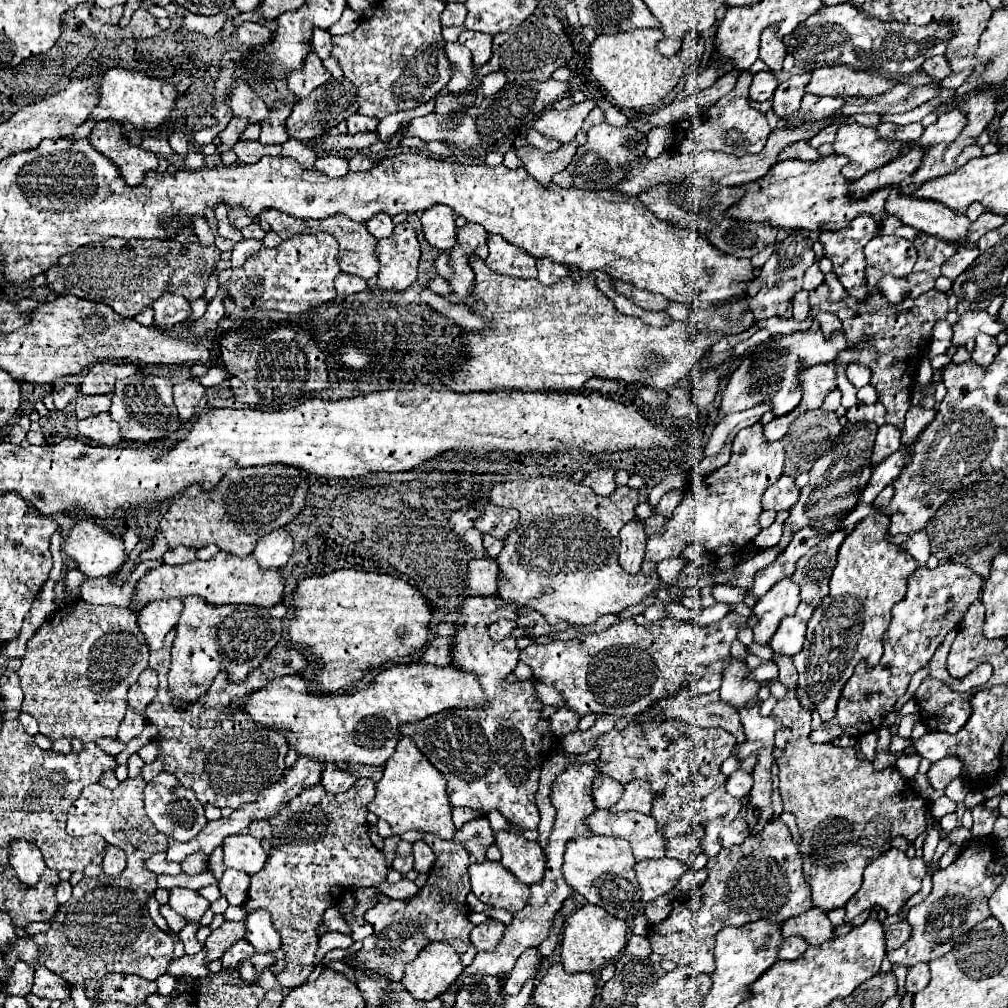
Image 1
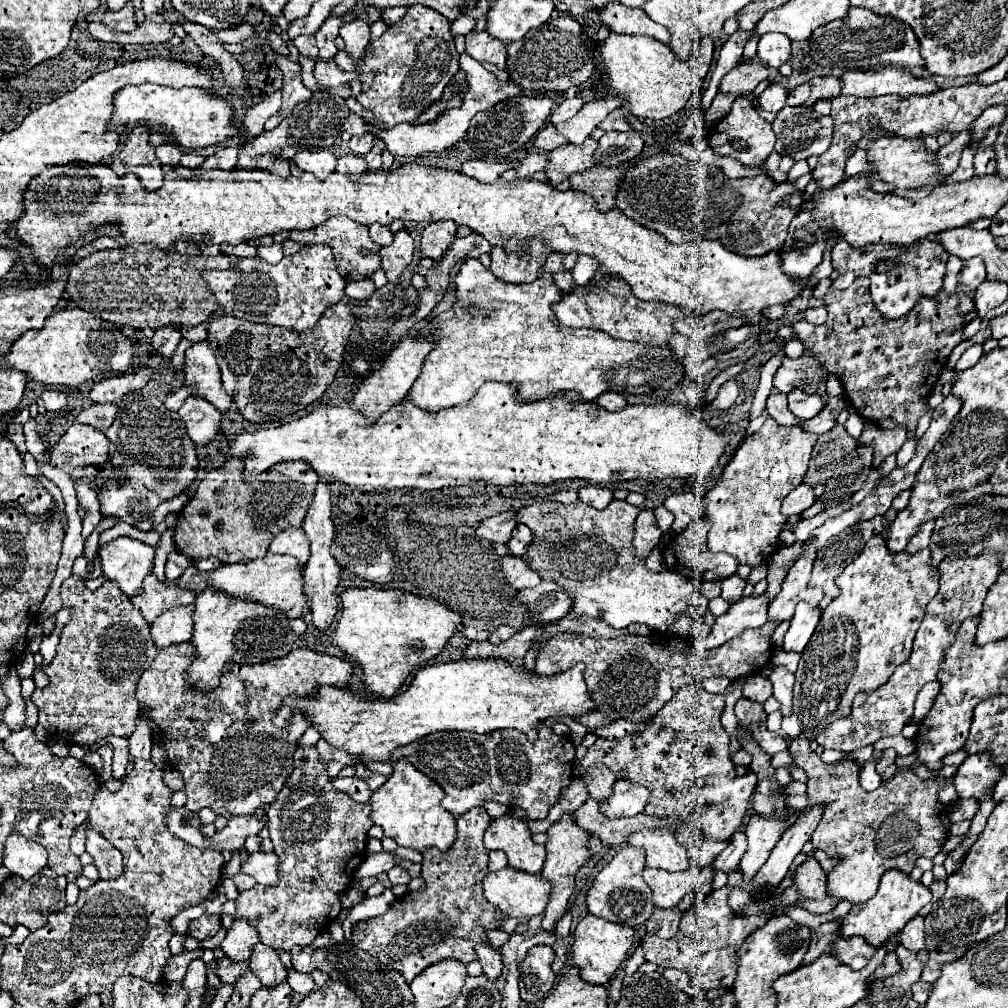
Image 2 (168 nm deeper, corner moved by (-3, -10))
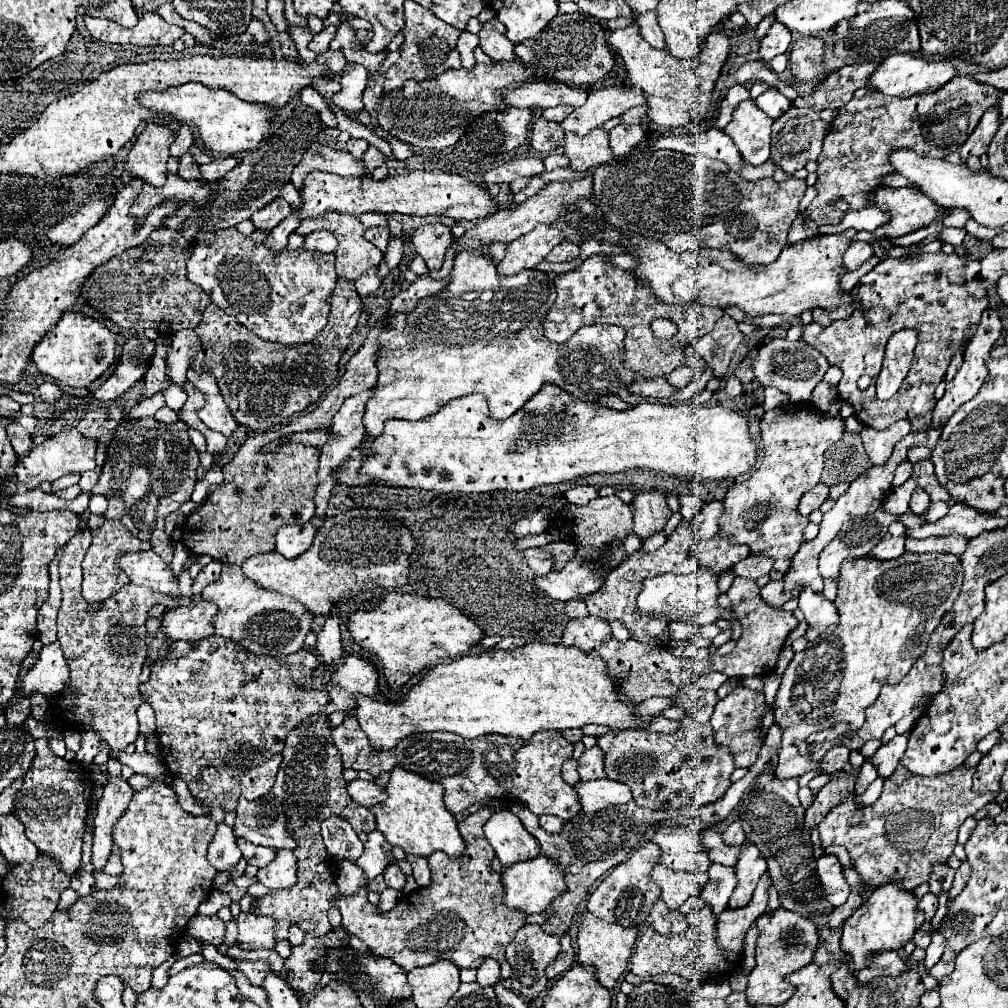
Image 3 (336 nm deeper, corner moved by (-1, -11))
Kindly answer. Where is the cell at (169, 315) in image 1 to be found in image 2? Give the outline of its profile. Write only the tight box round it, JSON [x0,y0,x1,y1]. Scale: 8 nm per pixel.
[151,326,179,358]

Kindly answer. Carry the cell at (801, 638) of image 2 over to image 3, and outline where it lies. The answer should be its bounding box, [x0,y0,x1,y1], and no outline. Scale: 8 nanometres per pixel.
[799,589,839,641]

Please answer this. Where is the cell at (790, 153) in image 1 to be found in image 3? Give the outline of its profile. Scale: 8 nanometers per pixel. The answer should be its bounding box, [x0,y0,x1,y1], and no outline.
[649,129,773,181]

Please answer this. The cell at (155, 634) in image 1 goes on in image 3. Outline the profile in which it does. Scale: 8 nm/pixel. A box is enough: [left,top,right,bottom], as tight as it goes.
[163,599,217,641]

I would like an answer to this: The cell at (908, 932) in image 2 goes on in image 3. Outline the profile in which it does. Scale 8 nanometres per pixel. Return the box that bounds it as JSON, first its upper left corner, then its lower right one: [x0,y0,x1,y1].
[913,923,931,949]

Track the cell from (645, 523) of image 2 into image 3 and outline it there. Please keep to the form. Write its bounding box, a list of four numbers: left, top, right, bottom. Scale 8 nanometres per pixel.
[629,491,671,539]

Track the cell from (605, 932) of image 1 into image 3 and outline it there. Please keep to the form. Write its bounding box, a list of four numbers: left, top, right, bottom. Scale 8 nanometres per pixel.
[577,913,637,989]

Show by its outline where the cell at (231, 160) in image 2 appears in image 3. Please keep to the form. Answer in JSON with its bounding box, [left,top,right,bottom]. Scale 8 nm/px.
[199,157,239,181]

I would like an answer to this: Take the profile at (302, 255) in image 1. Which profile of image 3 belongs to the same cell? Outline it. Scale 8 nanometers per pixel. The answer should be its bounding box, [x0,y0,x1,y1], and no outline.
[187,227,337,345]

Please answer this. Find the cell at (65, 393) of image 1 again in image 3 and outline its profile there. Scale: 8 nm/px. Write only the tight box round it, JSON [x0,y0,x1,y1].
[39,383,61,403]

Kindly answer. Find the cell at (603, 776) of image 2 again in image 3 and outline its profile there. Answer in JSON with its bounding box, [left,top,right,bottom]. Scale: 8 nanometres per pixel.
[577,747,605,781]

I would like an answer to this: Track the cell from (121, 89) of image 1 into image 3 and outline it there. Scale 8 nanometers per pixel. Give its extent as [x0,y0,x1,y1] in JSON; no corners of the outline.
[139,83,277,155]

